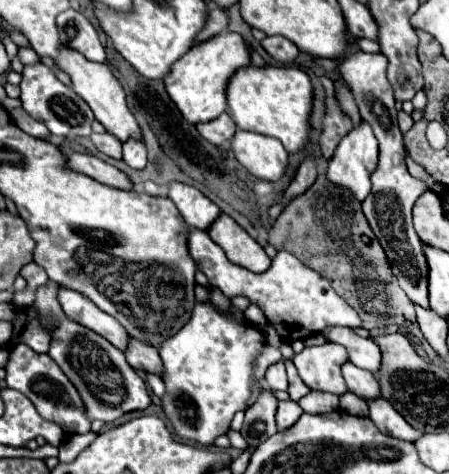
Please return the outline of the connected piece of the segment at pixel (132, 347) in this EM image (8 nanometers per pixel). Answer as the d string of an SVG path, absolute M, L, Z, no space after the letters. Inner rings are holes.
M129 337L125 357L127 357L127 363L133 369L137 369L137 371L151 371L151 373L159 375L159 353L155 351L155 347L151 343Z

